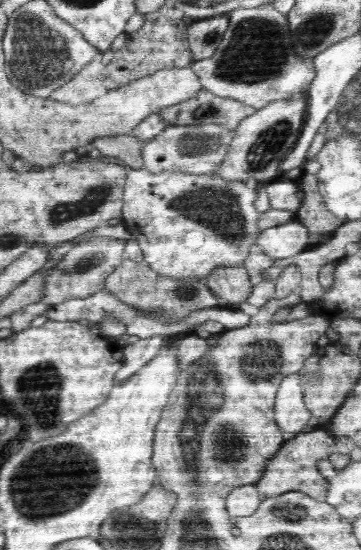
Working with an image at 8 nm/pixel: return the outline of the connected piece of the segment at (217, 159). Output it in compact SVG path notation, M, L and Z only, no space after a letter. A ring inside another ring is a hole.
M219 124L167 126L157 137L146 141L141 150L144 168L149 172L183 172L191 174L209 174L219 170L226 161L229 145L233 141L234 130Z

